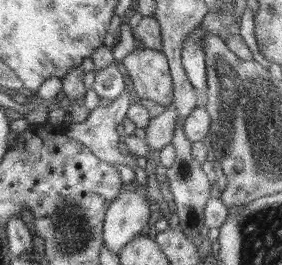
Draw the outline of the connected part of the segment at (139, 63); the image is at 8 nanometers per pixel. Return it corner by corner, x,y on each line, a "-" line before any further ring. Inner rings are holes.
136,49
120,64
132,81
133,95
168,106
173,101
174,89
168,60
162,52

